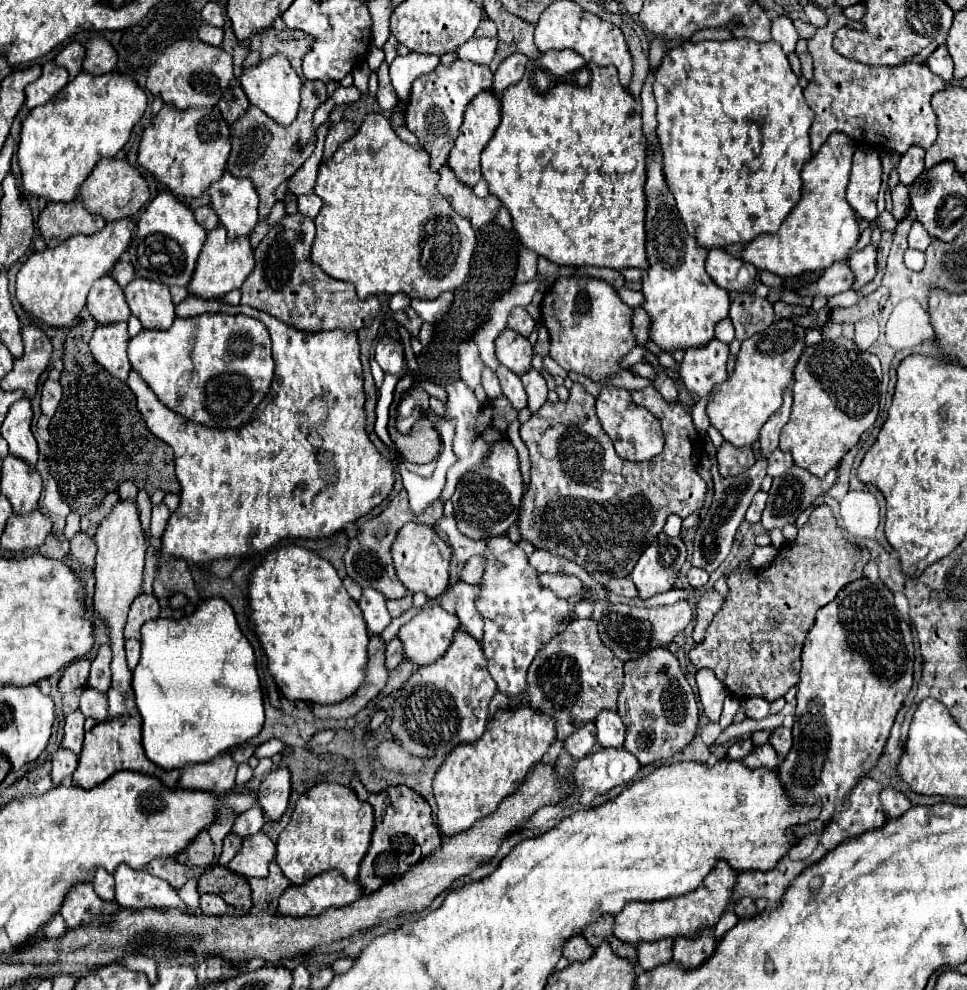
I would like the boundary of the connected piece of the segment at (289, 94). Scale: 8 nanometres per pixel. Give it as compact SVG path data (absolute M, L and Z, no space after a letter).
M278 53L278 55L272 55L268 59L262 59L254 67L246 67L242 71L242 75L240 75L240 83L242 83L242 89L244 89L246 97L248 97L248 101L252 105L260 107L262 111L266 111L266 115L272 117L274 121L278 121L282 125L290 125L296 119L298 107L300 107L302 81L296 75L296 71L292 69L286 55Z

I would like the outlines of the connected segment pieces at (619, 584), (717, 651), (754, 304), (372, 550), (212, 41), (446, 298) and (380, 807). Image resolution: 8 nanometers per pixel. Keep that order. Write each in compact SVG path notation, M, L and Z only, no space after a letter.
M624 577L624 579L610 579L606 583L606 589L610 589L612 593L618 593L618 595L624 595L624 597L638 597L638 591L632 583L630 577Z
M818 505L804 527L792 543L784 543L774 561L766 569L746 569L728 573L728 595L724 599L722 611L718 611L706 629L704 639L690 649L688 657L696 669L710 669L724 683L732 697L744 701L750 697L762 697L766 701L776 701L788 693L800 679L800 653L802 643L810 627L814 625L816 611L828 605L838 591L860 579L864 565L870 561L870 551L860 549L848 541L838 527L832 509L828 505Z
M742 291L732 301L730 321L736 329L736 339L744 341L764 331L774 321L772 303L764 297L758 297L754 291Z
M400 491L390 503L388 507L368 519L358 531L356 531L356 537L350 539L348 543L348 549L344 553L344 567L346 567L346 573L360 585L360 587L372 587L380 593L386 595L386 599L400 599L406 595L406 589L404 585L400 583L400 579L396 577L394 573L394 565L392 565L392 557L390 557L390 545L392 541L396 539L398 531L402 525L410 523L410 521L418 521L418 523L426 523L426 525L434 525L440 517L442 517L442 507L444 503L440 499L436 499L434 505L430 505L428 509L424 509L420 515L414 515L408 507L408 495L406 491Z
M202 23L198 29L198 39L208 43L208 45L220 47L222 39L224 39L224 29L222 27L210 27L210 23Z
M444 291L442 295L438 295L436 299L414 299L412 301L412 309L426 321L426 323L436 323L438 319L442 319L442 315L448 311L450 303L452 303L454 291Z
M356 775L351 785L360 800L368 801L374 807L374 817L376 817L372 843L360 865L360 877L358 877L358 883L362 883L364 893L368 895L380 889L382 885L402 877L414 863L424 859L426 853L430 855L440 845L440 831L432 819L432 809L426 803L426 799L416 791L412 791L410 787L394 785L384 789L382 793L368 793L358 783Z

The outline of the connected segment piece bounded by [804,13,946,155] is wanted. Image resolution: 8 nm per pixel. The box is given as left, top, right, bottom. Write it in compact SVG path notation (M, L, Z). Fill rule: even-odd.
M842 13L830 15L828 25L808 39L808 51L814 57L814 79L804 89L804 97L814 111L810 129L812 153L816 153L834 131L854 141L892 149L900 155L914 145L930 149L936 141L936 115L930 107L930 99L946 87L944 79L934 75L926 63L908 61L894 67L870 67L844 59L834 51L832 39L838 29L852 25L854 29L864 29L861 21L846 19Z

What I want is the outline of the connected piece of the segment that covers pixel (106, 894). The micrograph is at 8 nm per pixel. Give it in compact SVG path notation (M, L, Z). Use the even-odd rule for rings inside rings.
M106 869L96 871L96 875L92 879L92 885L94 885L94 891L100 899L114 901L114 877Z

